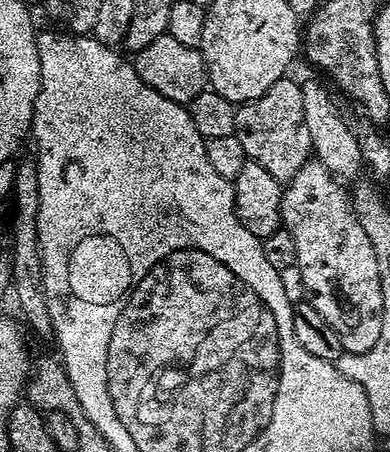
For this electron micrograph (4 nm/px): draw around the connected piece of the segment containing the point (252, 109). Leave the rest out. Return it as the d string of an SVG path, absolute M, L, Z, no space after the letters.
M285 78L274 82L262 98L251 100L239 105L236 109L236 134L238 142L242 142L242 150L246 150L249 160L258 162L274 178L281 182L287 182L302 170L302 166L307 164L313 155L312 143L310 142L310 130L306 130L306 114L302 114L302 87L299 83L295 84L292 78Z

